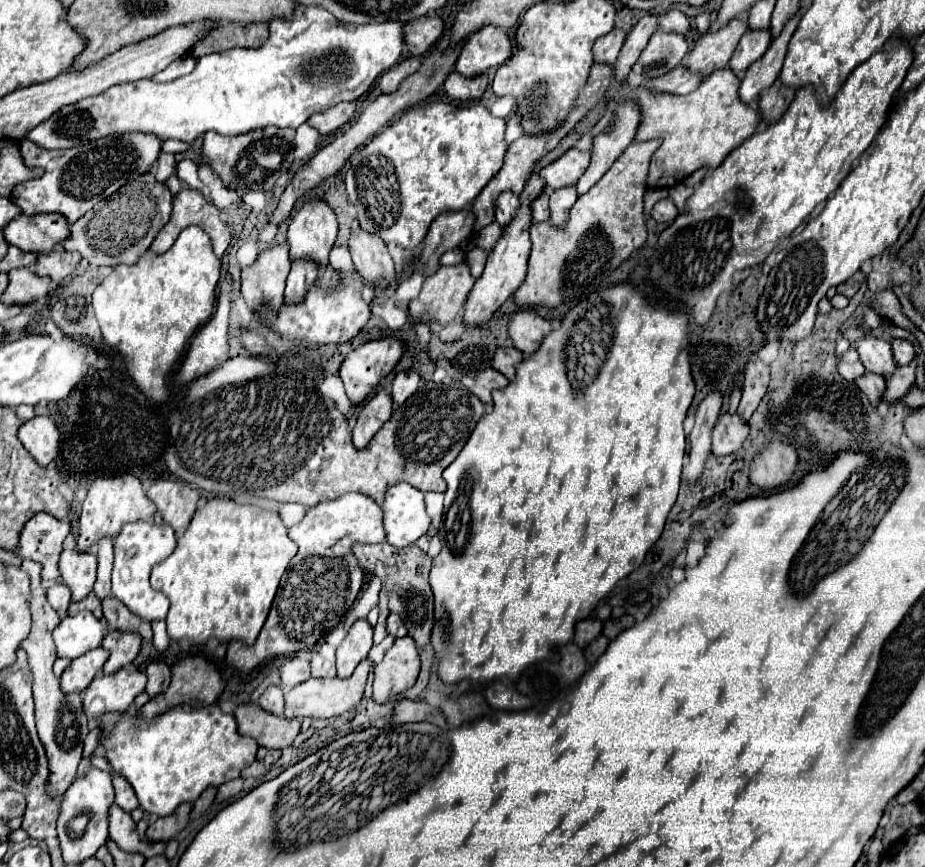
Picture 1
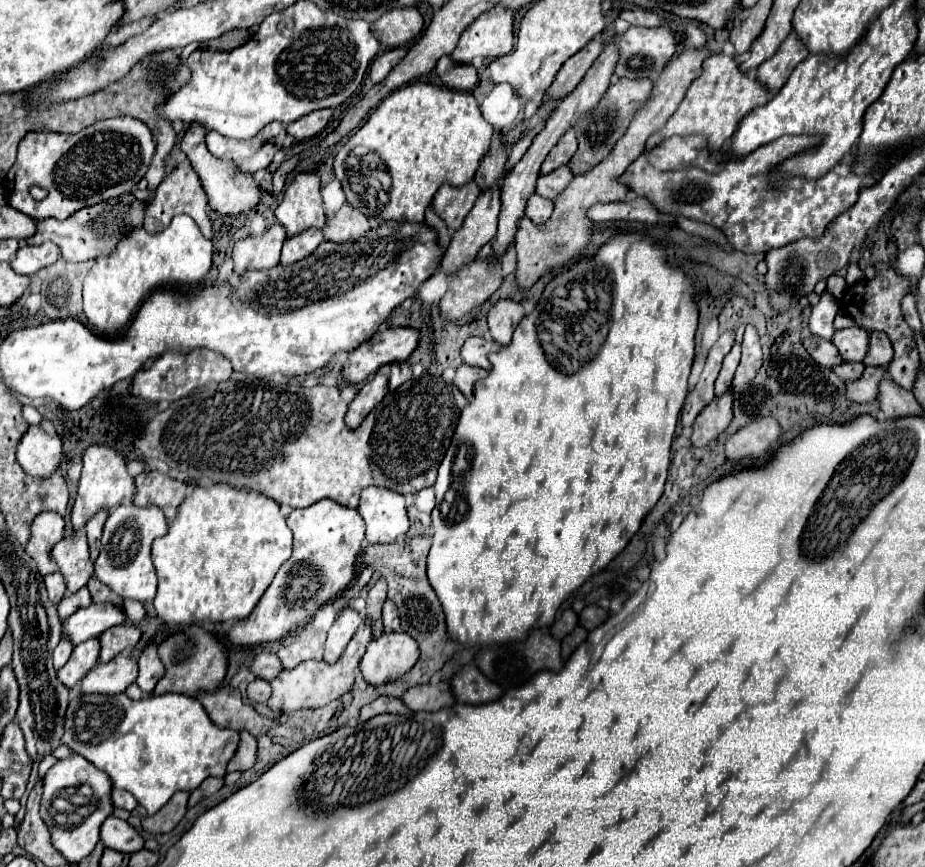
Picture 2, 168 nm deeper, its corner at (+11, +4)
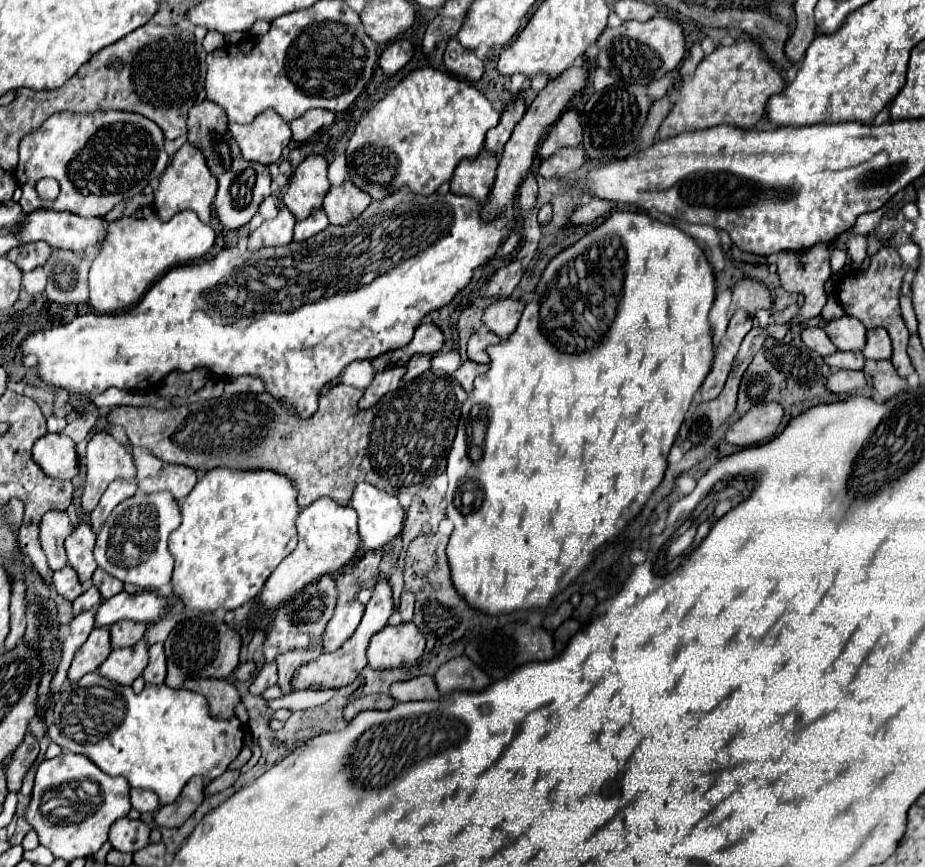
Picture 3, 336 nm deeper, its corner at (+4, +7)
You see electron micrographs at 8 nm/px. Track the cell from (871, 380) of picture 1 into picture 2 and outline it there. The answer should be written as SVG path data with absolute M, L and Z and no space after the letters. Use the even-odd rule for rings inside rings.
M842 362L840 366L834 366L832 370L838 374L838 378L852 380L852 378L860 378L860 374L864 370L864 364L862 362Z

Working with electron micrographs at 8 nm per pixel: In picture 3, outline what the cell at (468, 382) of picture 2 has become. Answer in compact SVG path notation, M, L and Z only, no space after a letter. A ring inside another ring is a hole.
M467 359L467 361L453 373L453 377L459 381L459 385L461 385L467 393L473 391L473 379L475 379L477 375L479 375L479 373L477 373L477 363L471 361L471 359Z

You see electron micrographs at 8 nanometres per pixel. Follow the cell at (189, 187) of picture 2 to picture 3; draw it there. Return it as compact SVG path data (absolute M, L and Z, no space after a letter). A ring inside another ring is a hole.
M185 143L173 157L171 165L165 169L165 173L159 179L159 187L155 189L155 211L159 213L159 219L167 221L175 213L193 209L203 223L209 223L211 219L211 201L217 191L217 179L211 175L205 157L199 149Z

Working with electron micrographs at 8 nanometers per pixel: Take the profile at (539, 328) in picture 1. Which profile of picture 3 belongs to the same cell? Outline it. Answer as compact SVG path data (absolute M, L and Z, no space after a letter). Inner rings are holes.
M507 297L507 299L501 299L493 305L487 307L485 315L483 315L483 323L495 333L499 335L501 339L507 339L517 323L519 323L519 317L521 317L521 309L523 309L523 303L513 299L513 297Z

